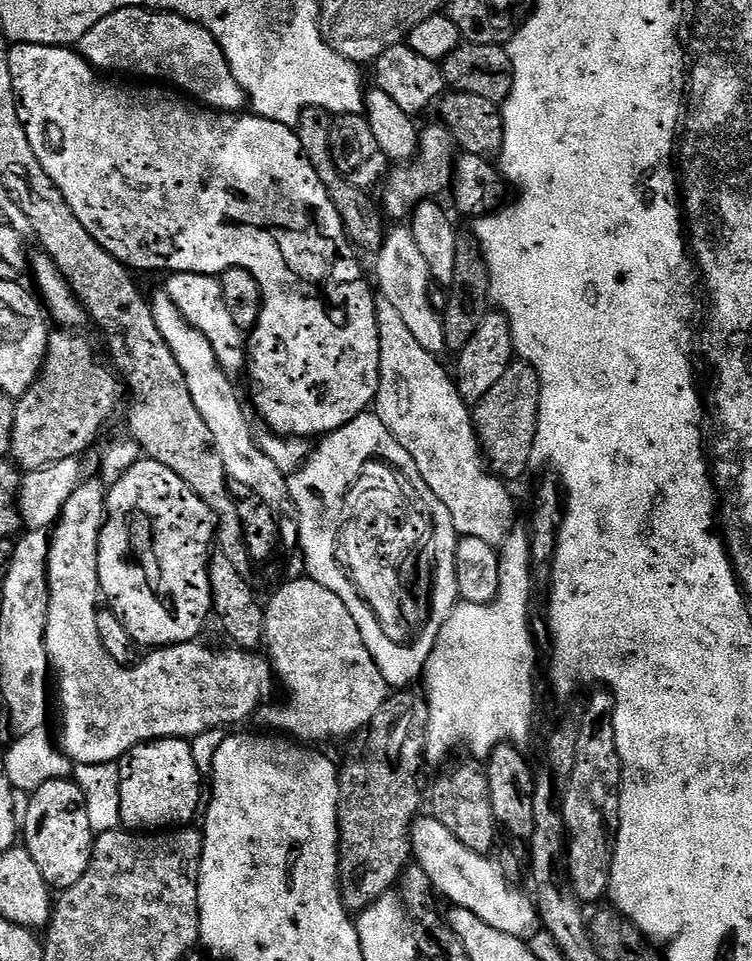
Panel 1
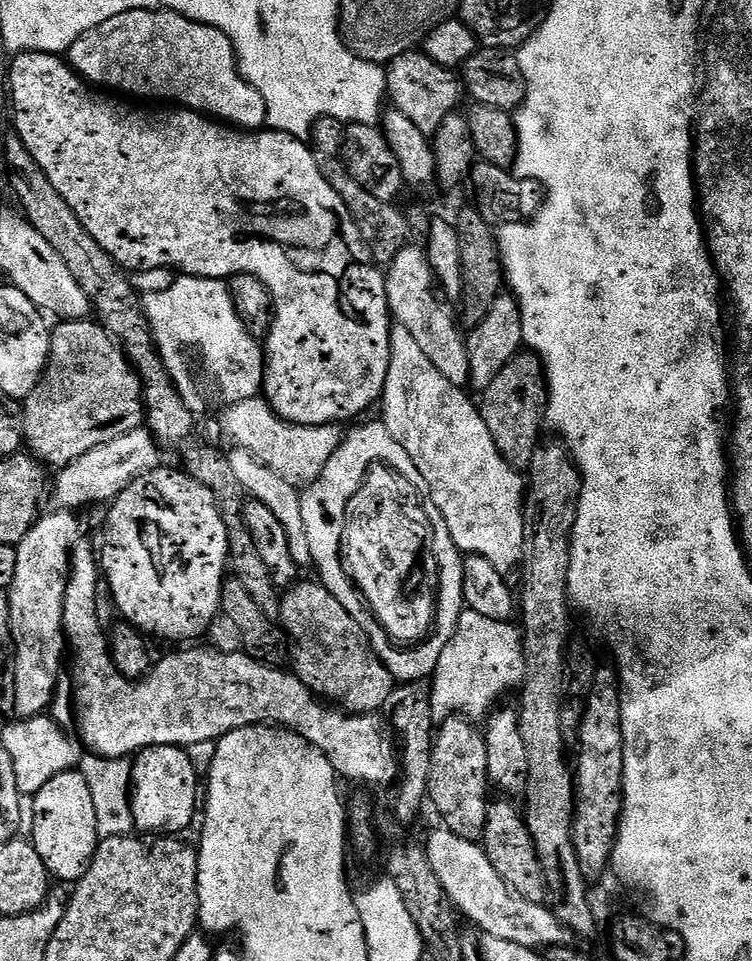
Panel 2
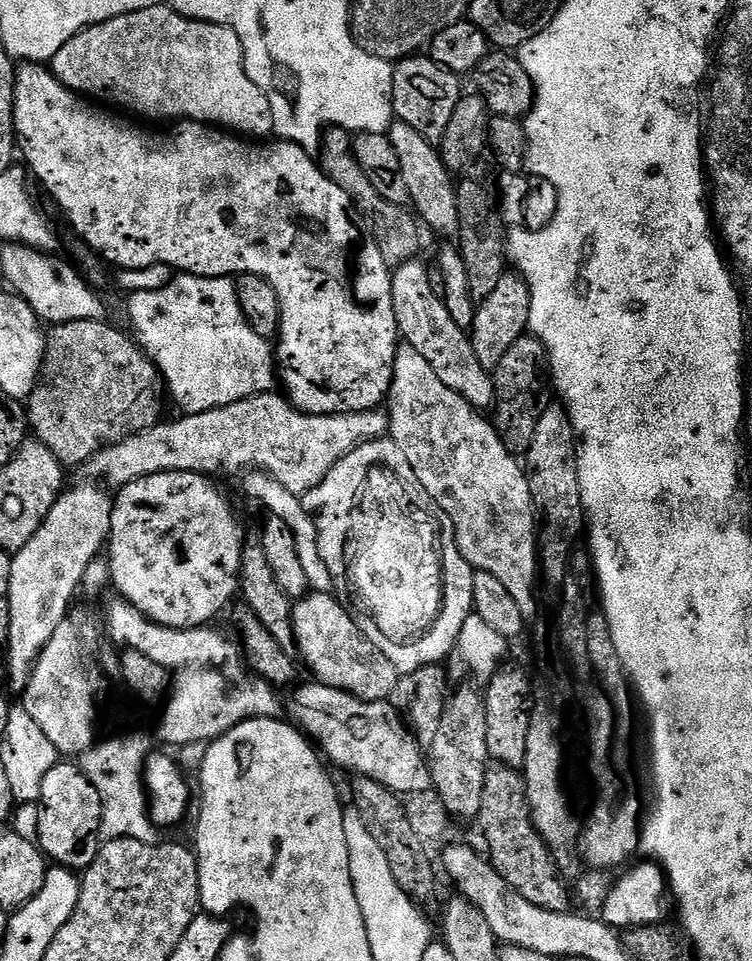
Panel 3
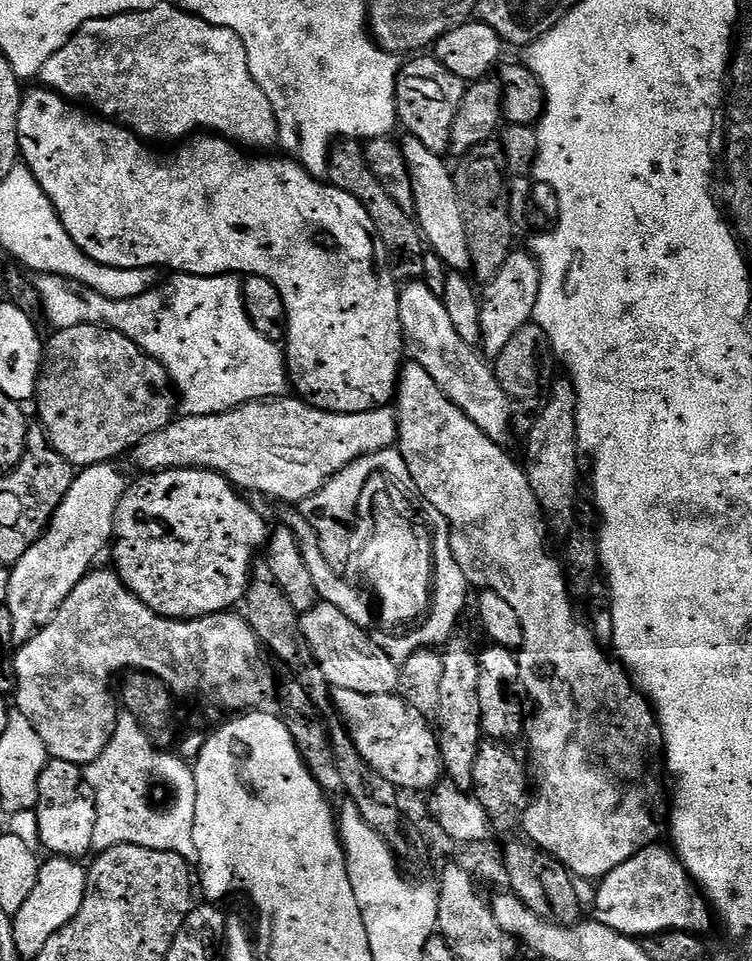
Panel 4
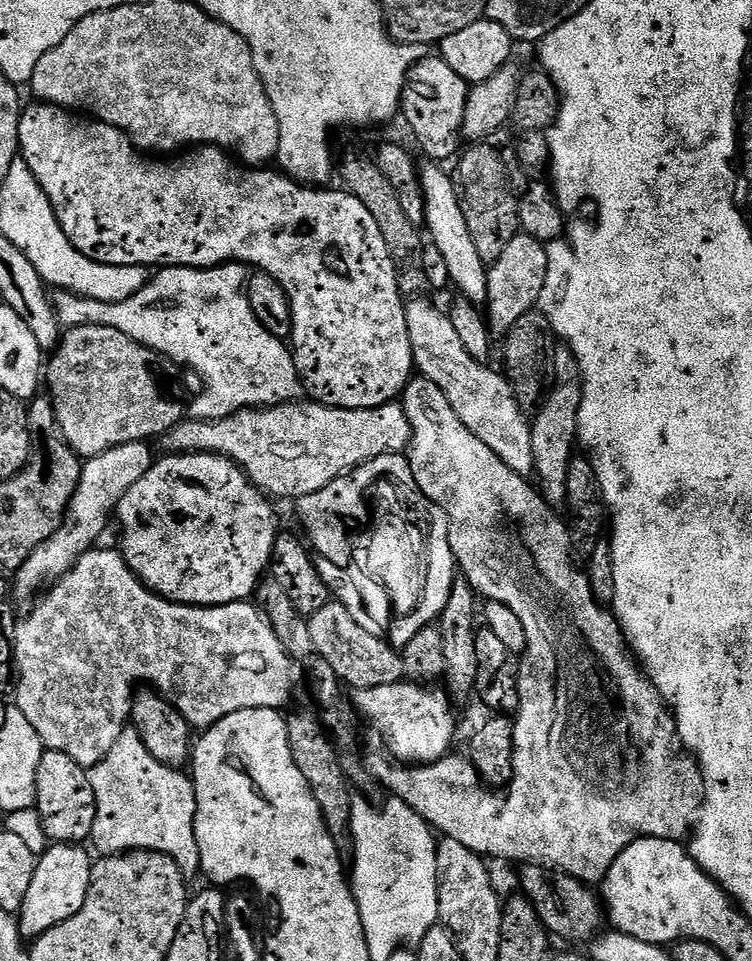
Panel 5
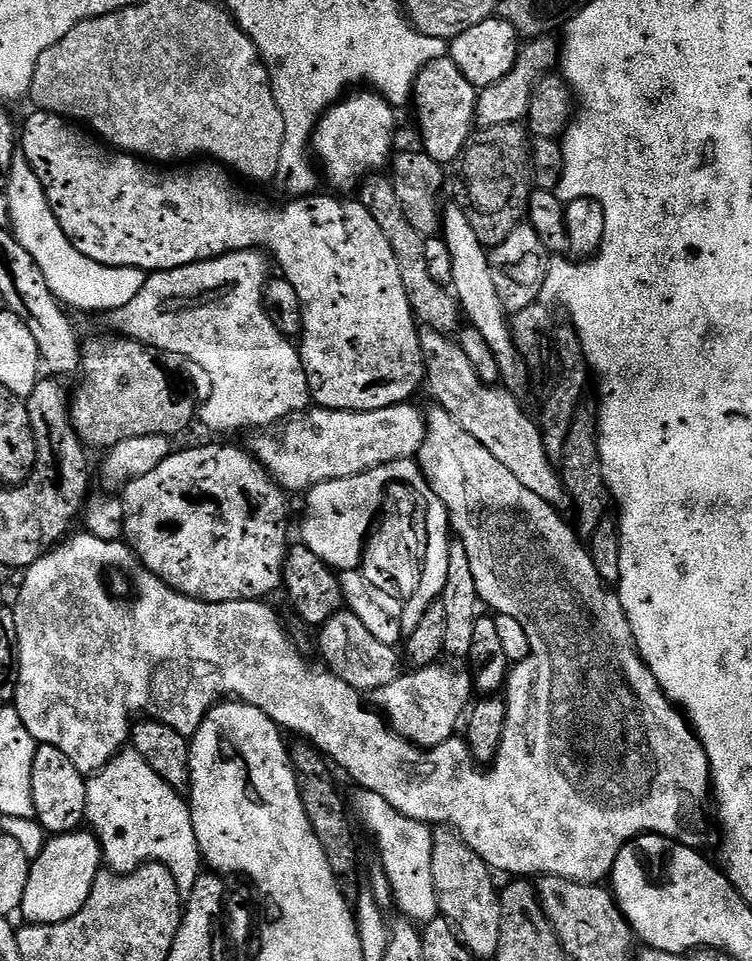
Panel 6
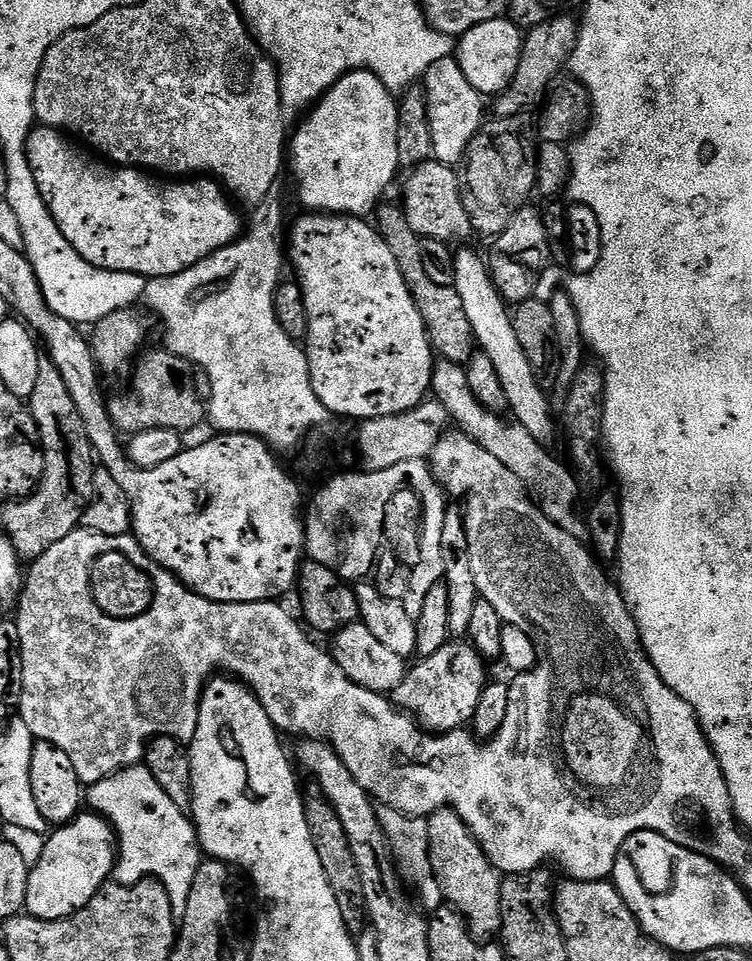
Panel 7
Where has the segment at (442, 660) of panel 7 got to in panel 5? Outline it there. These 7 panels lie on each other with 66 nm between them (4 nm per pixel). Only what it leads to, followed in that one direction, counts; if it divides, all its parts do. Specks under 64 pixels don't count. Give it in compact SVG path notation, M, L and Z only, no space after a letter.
M401 682L390 686L370 686L369 688L351 689L350 699L353 708L361 717L368 719L368 724L384 739L384 744L389 748L397 761L409 766L423 766L438 762L443 756L453 751L452 743L456 740L456 712L454 701L447 691L440 686L421 686L416 682Z

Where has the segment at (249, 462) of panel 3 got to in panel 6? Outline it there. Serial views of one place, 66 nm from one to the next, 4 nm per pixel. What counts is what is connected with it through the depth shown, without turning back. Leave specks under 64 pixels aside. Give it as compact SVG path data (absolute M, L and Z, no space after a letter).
M395 404L373 412L343 412L316 406L289 419L279 430L257 431L246 448L285 493L304 494L322 482L350 478L390 462L413 459L426 438L424 412L414 405Z

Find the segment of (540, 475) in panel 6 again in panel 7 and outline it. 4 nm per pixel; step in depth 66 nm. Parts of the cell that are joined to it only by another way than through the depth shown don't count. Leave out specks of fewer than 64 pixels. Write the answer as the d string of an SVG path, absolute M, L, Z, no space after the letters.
M437 363L432 374L432 392L435 399L446 406L449 417L455 423L456 420L460 423L457 424L459 431L478 442L478 446L490 450L490 454L494 454L494 458L498 458L498 462L502 462L502 466L506 466L506 470L510 470L510 474L514 474L514 478L518 478L518 482L522 482L522 486L528 489L536 503L548 515L550 522L562 526L562 530L577 538L589 535L585 513L580 513L582 489L577 484L571 467L563 459L555 460L548 453L551 451L545 445L539 444L534 434L530 434L530 430L482 407L472 393L467 371L461 365Z

